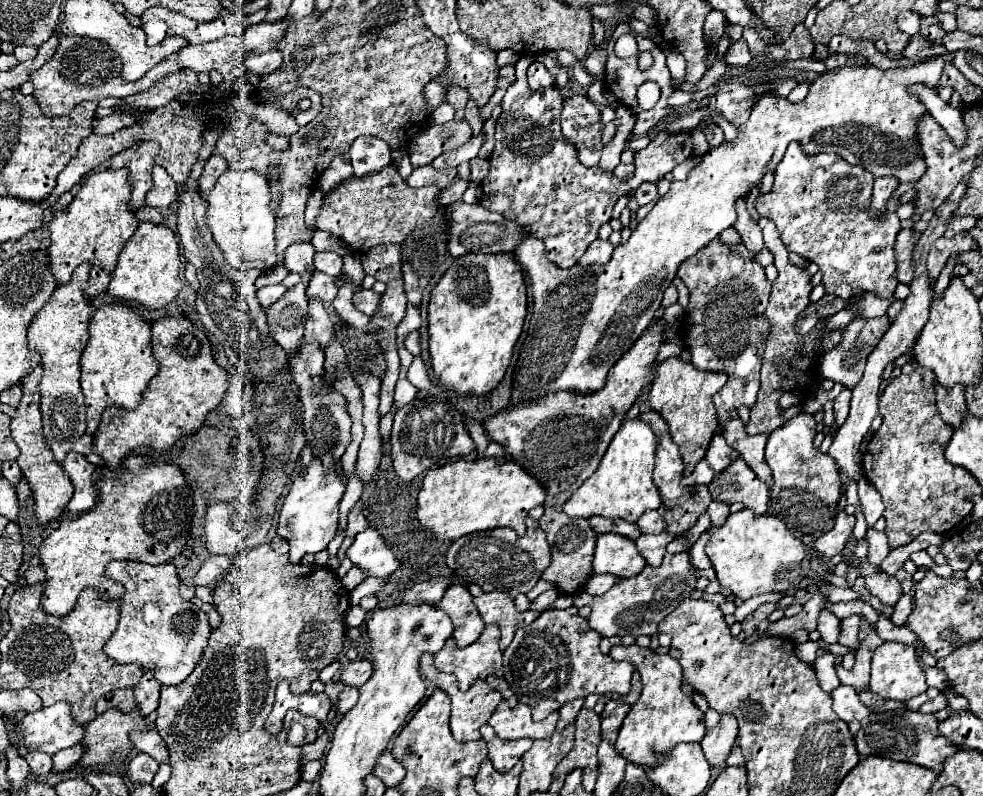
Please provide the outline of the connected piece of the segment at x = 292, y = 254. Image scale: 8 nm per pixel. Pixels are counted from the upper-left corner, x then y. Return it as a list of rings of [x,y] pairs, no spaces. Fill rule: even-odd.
[[[294,242],[286,248],[286,254],[284,254],[284,264],[292,270],[292,272],[298,272],[298,274],[304,274],[304,272],[314,272],[314,246],[312,242]]]

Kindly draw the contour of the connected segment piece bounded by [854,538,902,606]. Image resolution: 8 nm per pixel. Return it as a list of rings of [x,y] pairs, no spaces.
[[[862,538],[854,550],[854,555],[859,561],[860,575],[866,581],[866,590],[872,596],[880,598],[884,604],[894,606],[898,602],[898,598],[902,596],[902,588],[896,578],[886,576],[879,567],[872,565],[867,560],[867,551],[868,540]]]

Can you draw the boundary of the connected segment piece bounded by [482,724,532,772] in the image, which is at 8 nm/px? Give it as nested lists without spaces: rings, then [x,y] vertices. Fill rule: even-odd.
[[[490,724],[482,726],[482,738],[488,742],[488,758],[492,760],[498,772],[508,772],[522,758],[522,754],[532,746],[530,738],[522,738],[522,740],[498,738]]]

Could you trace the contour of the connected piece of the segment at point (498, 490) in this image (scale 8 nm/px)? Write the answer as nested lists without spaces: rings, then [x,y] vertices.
[[[472,458],[454,460],[430,470],[424,476],[422,490],[418,494],[416,514],[420,524],[434,532],[440,540],[456,540],[470,532],[500,526],[510,526],[522,536],[526,532],[524,520],[528,512],[536,506],[542,506],[544,500],[546,488],[542,488],[542,484],[512,458]]]

